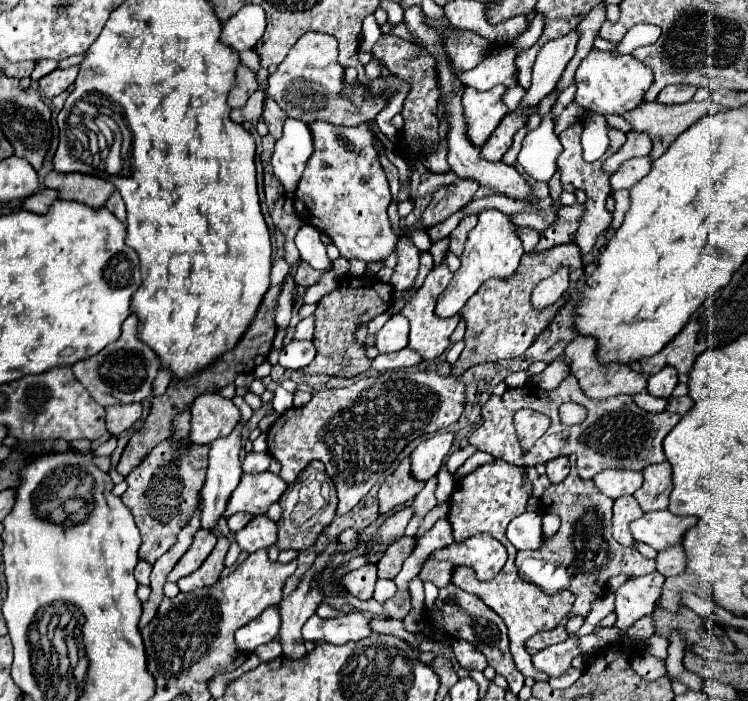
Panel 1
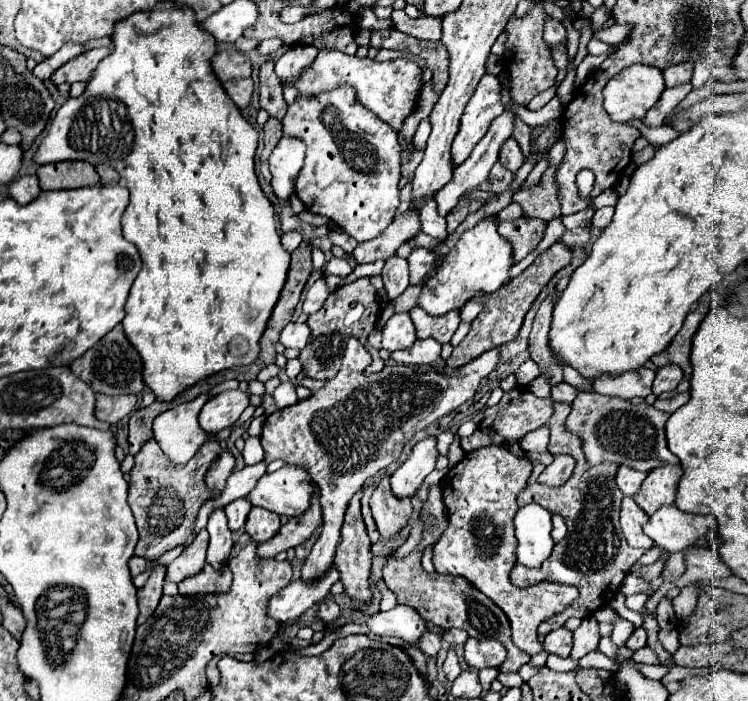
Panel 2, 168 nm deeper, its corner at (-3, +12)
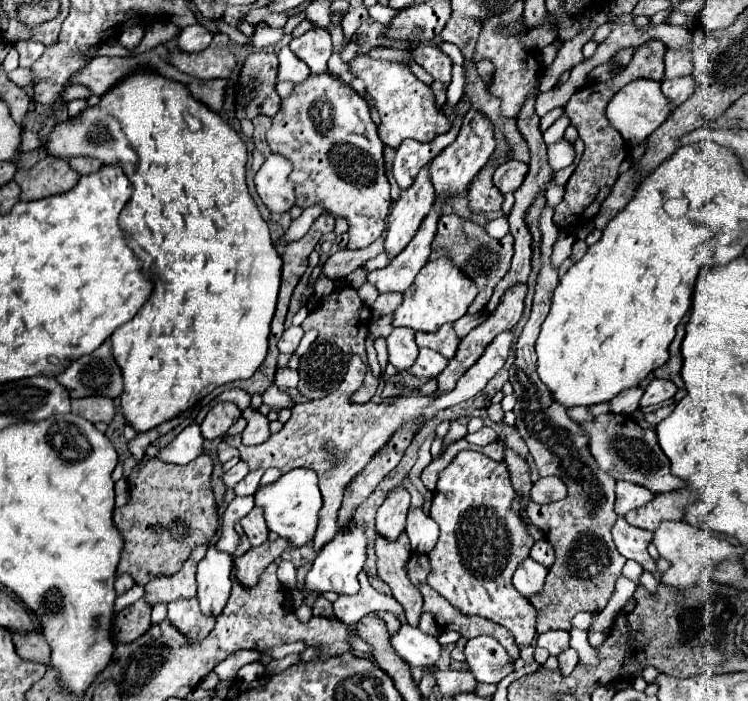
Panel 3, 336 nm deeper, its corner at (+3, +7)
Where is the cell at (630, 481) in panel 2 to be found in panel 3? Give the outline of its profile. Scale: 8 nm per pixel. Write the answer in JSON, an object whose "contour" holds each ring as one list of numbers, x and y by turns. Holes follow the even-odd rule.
{"contour":[[616,481,616,513,626,515,632,509,638,509,646,505,654,493,650,493,646,487,634,485,630,481]]}

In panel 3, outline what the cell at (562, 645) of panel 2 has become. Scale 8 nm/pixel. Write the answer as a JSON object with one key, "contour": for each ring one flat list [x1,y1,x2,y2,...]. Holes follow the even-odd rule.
{"contour":[[546,631,536,639,538,647,550,651,550,655,560,655,570,647,570,633,568,631]]}

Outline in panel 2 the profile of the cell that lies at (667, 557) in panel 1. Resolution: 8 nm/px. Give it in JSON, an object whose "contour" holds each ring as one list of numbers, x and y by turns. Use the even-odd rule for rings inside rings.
{"contour":[[688,548,686,554,686,574,676,580,678,588,706,582,706,580,718,580,718,578,728,578,732,576,732,570,722,562,718,552,712,548]]}

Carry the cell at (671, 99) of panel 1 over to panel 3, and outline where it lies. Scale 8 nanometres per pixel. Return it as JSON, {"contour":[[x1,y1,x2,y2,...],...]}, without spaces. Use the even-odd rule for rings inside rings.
{"contour":[[668,49,666,51,666,73,664,73,664,79,676,79,676,77,686,77,694,71,694,65,688,57,686,51,680,51,680,49]]}

